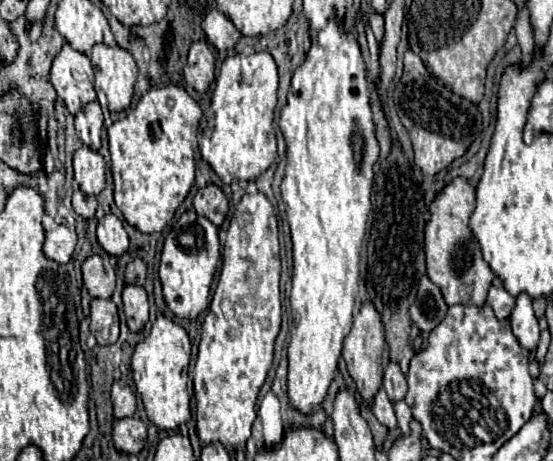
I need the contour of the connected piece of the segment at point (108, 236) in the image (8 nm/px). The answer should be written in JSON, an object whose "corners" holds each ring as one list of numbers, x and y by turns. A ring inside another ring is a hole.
{"corners":[[111,213,99,219,97,239,99,239,99,245,111,255,121,255,129,247,129,237,127,237,127,231,123,229,123,223]]}

